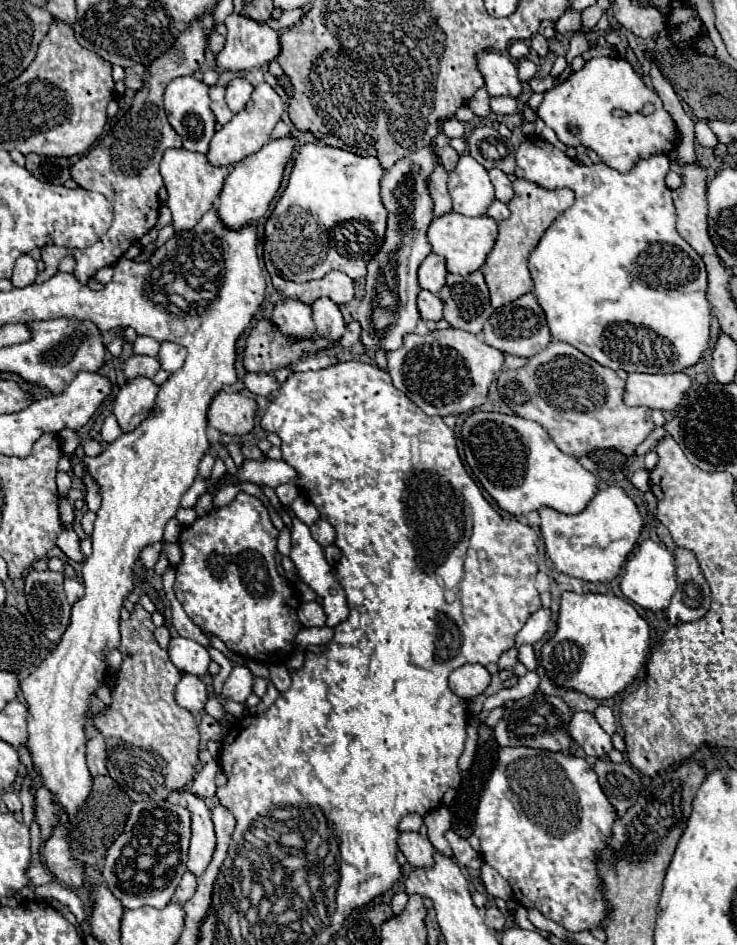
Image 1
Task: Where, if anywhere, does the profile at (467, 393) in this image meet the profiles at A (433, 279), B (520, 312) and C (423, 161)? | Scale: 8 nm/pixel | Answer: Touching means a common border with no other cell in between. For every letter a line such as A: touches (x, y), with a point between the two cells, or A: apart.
A: apart
B: touches (491, 345)
C: touches (402, 342)

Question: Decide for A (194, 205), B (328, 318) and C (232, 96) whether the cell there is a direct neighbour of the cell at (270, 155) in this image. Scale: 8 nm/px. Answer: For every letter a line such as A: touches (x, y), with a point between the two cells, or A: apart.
A: touches (221, 188)
B: apart
C: apart

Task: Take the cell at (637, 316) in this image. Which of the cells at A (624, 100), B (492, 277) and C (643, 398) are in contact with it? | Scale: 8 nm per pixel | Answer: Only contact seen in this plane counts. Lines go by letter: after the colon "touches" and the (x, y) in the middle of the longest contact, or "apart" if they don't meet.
A: touches (633, 166)
B: touches (551, 222)
C: touches (655, 373)

